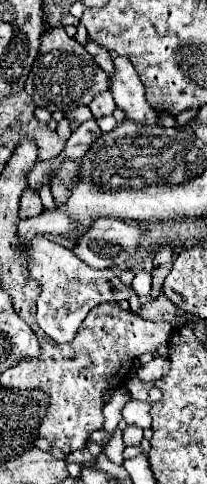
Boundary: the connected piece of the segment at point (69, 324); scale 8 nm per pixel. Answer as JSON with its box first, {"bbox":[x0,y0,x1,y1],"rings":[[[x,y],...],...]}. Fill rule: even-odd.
{"bbox":[21,234,129,342],"rings":[[[41,234],[31,240],[21,238],[21,244],[29,264],[29,276],[41,286],[41,296],[37,298],[37,324],[55,342],[71,342],[91,308],[103,302],[119,302],[129,298],[129,288],[121,284],[113,270],[93,270],[79,256],[75,256],[73,250],[55,244]]]}

